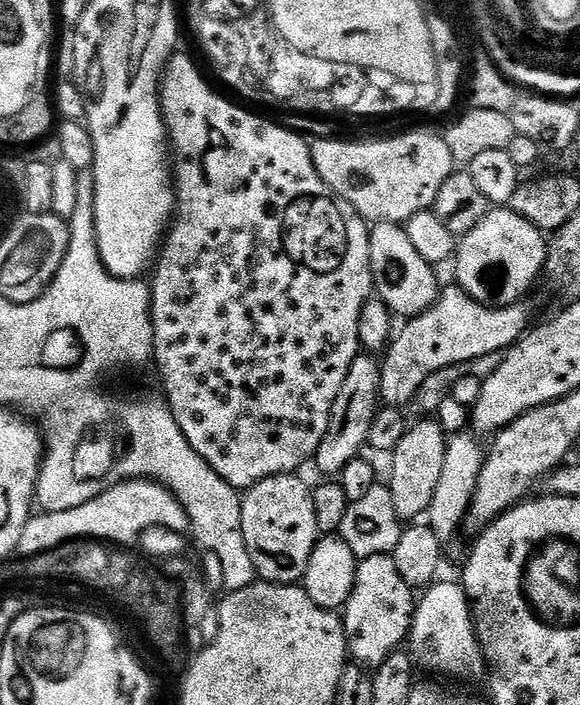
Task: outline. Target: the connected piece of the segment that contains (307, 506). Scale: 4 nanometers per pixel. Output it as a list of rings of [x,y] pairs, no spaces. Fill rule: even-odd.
[[[292,472],[266,476],[243,493],[240,502],[242,538],[256,567],[257,577],[264,582],[296,584],[303,581],[310,554],[321,535],[314,514],[312,488]]]

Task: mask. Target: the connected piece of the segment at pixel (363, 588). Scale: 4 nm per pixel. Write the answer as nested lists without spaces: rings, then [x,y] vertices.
[[[391,555],[365,556],[357,563],[354,590],[342,609],[351,655],[364,666],[378,666],[412,630],[414,589],[407,584]]]

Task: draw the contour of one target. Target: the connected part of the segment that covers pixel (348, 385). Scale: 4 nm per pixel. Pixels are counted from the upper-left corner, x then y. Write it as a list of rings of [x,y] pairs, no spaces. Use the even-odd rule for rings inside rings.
[[[370,354],[356,356],[351,363],[349,374],[346,374],[346,379],[338,390],[326,434],[320,439],[318,450],[312,457],[312,462],[320,472],[333,472],[333,474],[343,472],[345,466],[357,459],[367,445],[369,428],[380,404],[380,364],[373,358],[375,357]]]

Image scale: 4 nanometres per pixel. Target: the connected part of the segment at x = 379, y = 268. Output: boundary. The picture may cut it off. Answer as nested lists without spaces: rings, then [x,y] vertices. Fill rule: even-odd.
[[[376,222],[371,225],[372,233],[366,236],[366,246],[370,250],[372,283],[378,298],[391,312],[393,317],[411,318],[419,316],[429,308],[437,298],[437,269],[414,250],[410,243],[407,227],[387,222]]]

